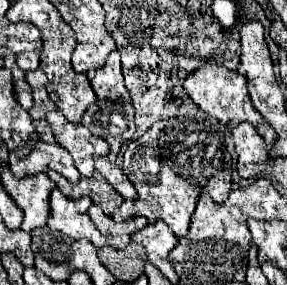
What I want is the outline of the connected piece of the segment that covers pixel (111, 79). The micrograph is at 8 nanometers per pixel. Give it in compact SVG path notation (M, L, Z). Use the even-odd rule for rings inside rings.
M114 50L106 64L98 70L90 70L86 72L92 90L96 92L96 96L108 98L108 100L116 100L116 102L130 102L130 94L124 88L124 80L122 80L122 70L120 70L120 54Z

